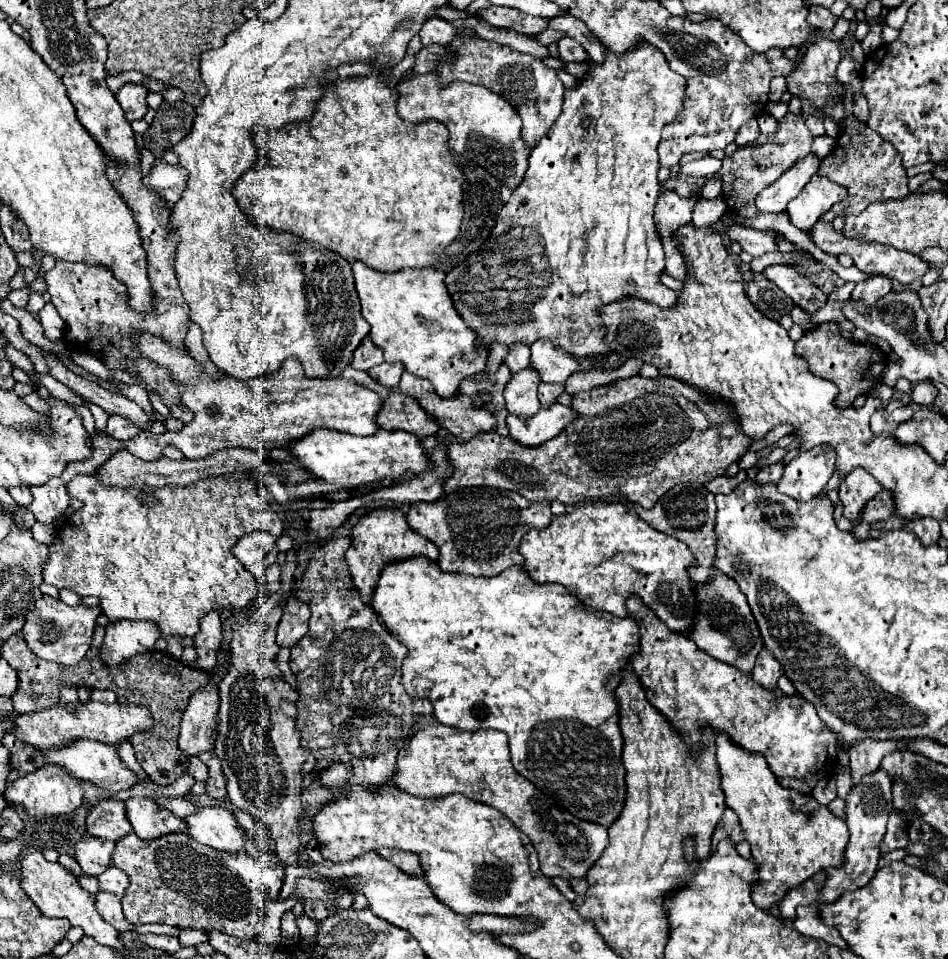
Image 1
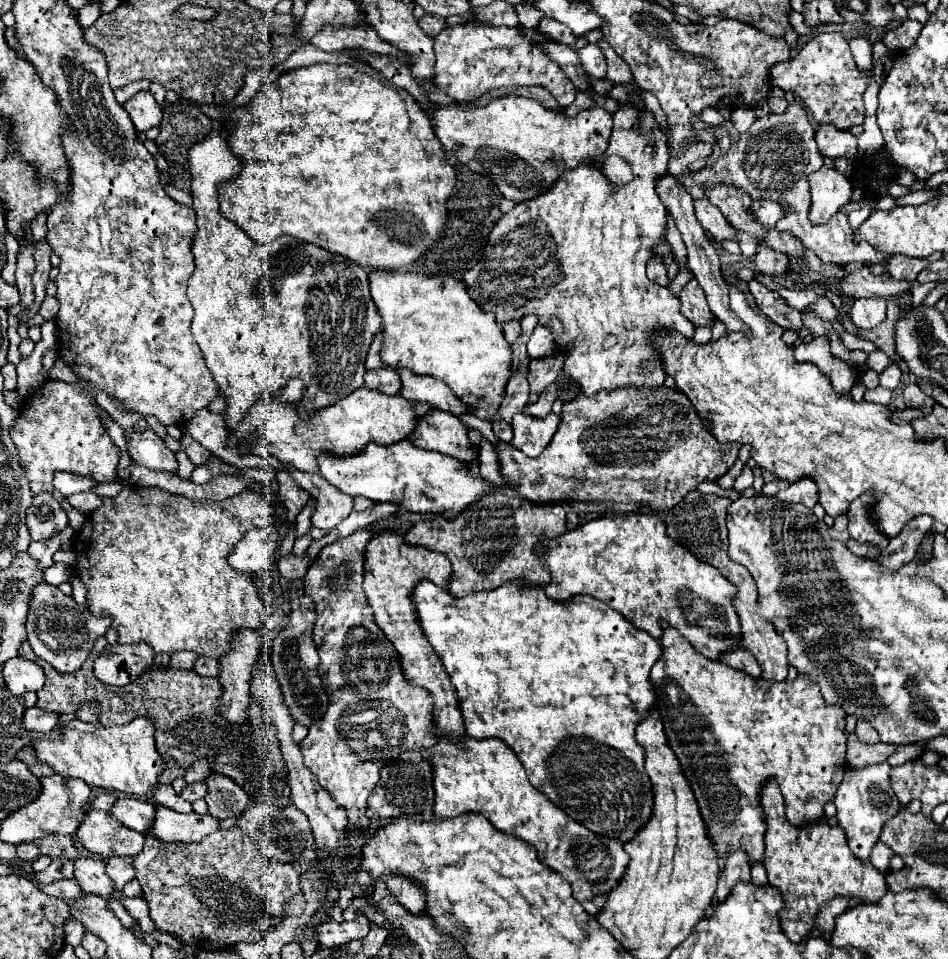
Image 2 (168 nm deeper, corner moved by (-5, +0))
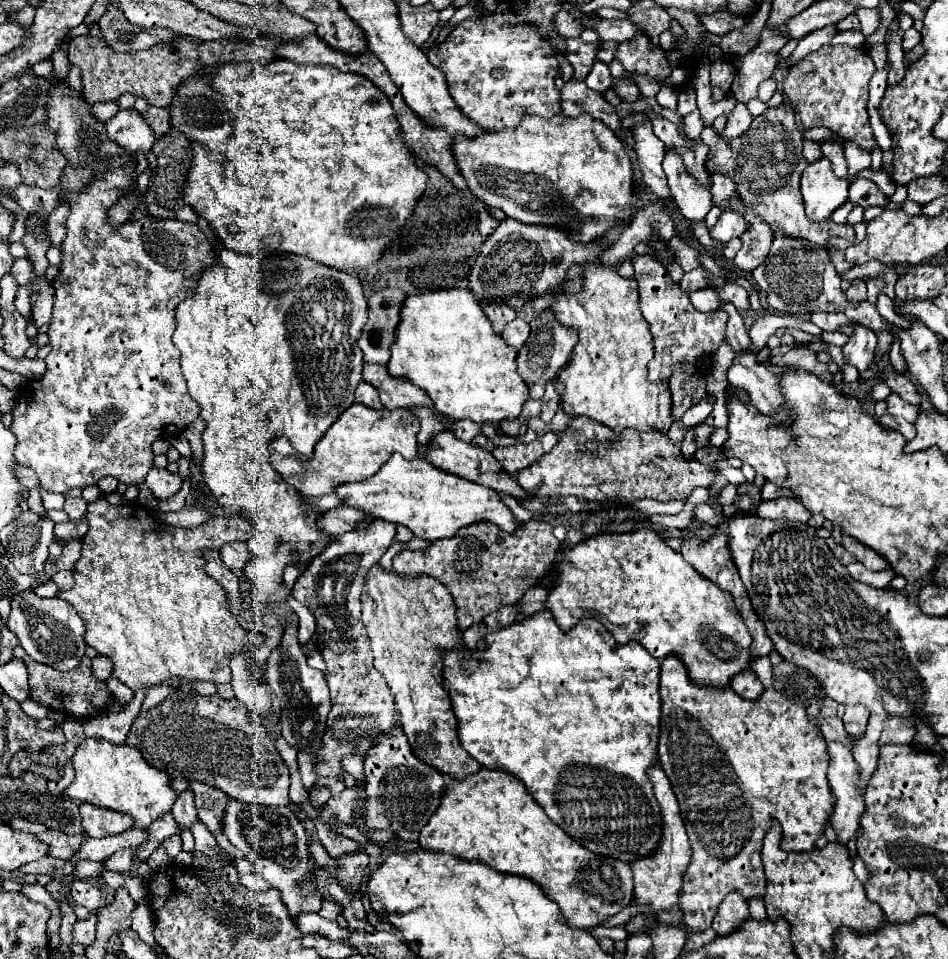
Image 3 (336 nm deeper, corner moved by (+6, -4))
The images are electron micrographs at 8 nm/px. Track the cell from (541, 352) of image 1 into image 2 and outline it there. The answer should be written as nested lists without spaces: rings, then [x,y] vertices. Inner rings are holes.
[[[536,326],[532,338],[528,340],[528,354],[530,358],[546,358],[546,356],[554,356],[554,336],[550,332],[546,332],[546,328]]]

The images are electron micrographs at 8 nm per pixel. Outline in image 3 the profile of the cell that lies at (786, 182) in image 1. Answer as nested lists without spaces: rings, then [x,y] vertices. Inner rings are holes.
[[[725,210],[725,212],[719,216],[717,224],[715,224],[713,228],[709,228],[709,230],[711,230],[709,234],[711,234],[713,240],[725,244],[725,242],[729,242],[731,238],[739,238],[739,236],[747,230],[747,222],[743,220],[743,216],[741,216],[739,212],[735,212],[735,210]]]

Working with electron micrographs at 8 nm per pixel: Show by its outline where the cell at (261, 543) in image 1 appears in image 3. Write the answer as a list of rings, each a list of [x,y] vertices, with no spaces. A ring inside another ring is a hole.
[[[231,542],[225,544],[221,550],[221,560],[229,570],[241,570],[247,560],[249,560],[249,552],[247,552],[247,544],[245,542]]]

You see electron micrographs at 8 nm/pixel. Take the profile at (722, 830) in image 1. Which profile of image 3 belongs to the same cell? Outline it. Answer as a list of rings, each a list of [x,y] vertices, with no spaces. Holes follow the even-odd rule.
[[[731,892],[727,894],[727,898],[723,900],[723,904],[717,910],[717,916],[713,920],[713,930],[717,934],[731,934],[735,928],[739,928],[739,924],[743,924],[743,920],[749,920],[749,908],[745,904],[745,900],[737,894]]]

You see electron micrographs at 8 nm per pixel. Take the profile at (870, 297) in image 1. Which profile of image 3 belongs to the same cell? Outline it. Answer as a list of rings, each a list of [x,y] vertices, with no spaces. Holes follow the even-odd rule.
[[[861,324],[855,326],[855,334],[849,338],[849,342],[843,346],[843,356],[847,364],[855,366],[859,372],[859,378],[875,378],[879,368],[875,364],[875,348],[877,338],[873,330],[863,328]]]

